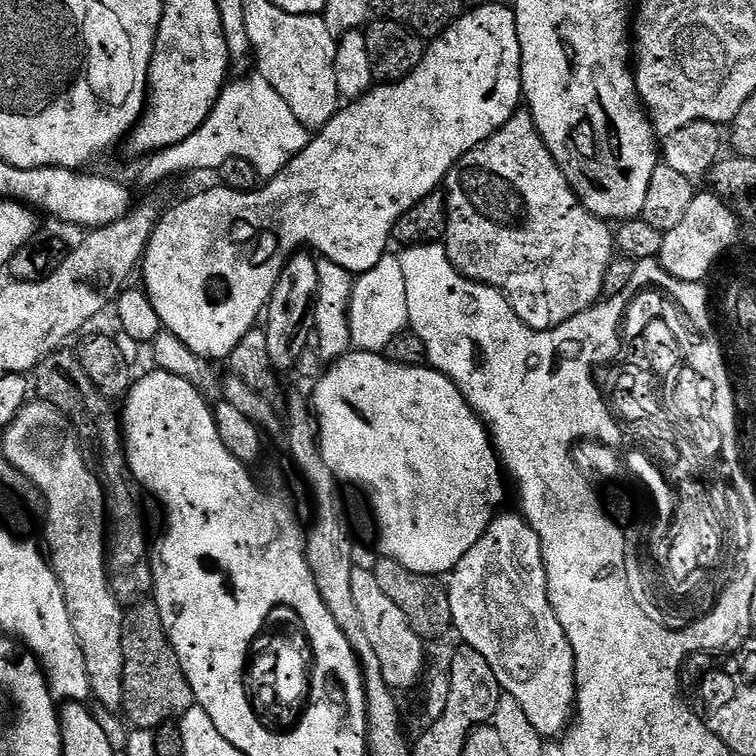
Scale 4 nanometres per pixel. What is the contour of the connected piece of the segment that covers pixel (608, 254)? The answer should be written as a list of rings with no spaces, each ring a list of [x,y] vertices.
[[[517,110],[486,143],[467,152],[452,167],[446,181],[446,199],[448,202],[448,229],[444,232],[442,243],[445,250],[448,251],[450,262],[468,280],[477,280],[480,284],[489,284],[491,288],[500,289],[508,297],[508,302],[518,314],[520,321],[526,326],[537,328],[540,332],[547,328],[556,328],[562,322],[597,307],[598,301],[604,296],[603,279],[606,277],[607,266],[614,257],[613,229],[600,217],[590,214],[580,205],[572,188],[566,182],[562,170],[554,162],[550,150],[542,142],[532,121],[532,115],[527,110]]]

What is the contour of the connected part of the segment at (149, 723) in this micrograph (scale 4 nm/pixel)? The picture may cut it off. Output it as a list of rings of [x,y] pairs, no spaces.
[[[144,598],[131,605],[124,612],[124,625],[122,626],[122,694],[124,703],[122,711],[126,719],[132,723],[136,730],[160,730],[163,724],[179,721],[196,704],[194,694],[190,690],[190,682],[174,654],[172,644],[162,622],[162,614],[158,610],[155,599]]]

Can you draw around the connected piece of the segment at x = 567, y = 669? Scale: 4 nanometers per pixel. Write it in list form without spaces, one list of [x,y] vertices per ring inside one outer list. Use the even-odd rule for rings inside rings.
[[[507,512],[497,515],[482,538],[466,550],[466,558],[462,558],[447,577],[452,628],[467,647],[478,650],[478,654],[490,662],[490,670],[494,670],[501,689],[518,698],[518,706],[522,706],[534,730],[542,737],[556,738],[569,727],[576,707],[574,650],[548,601],[548,579],[540,539],[523,515]]]

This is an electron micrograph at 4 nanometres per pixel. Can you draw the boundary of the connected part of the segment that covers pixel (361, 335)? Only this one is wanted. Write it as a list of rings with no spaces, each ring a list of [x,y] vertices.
[[[385,254],[374,269],[361,273],[353,283],[351,302],[348,304],[353,347],[357,351],[381,353],[391,338],[407,329],[408,318],[409,302],[401,262],[397,255]]]

